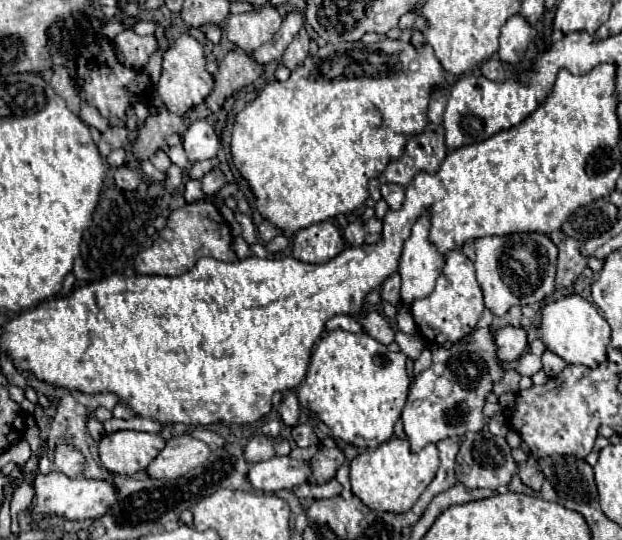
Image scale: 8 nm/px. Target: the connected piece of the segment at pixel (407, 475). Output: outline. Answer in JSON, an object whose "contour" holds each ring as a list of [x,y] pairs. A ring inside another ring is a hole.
{"contour":[[[391,438],[377,446],[375,450],[361,452],[357,458],[353,458],[349,464],[349,476],[353,494],[371,510],[403,514],[411,510],[415,500],[433,480],[437,468],[439,468],[439,450],[435,444],[425,446],[421,452],[411,452],[407,438]]]}

